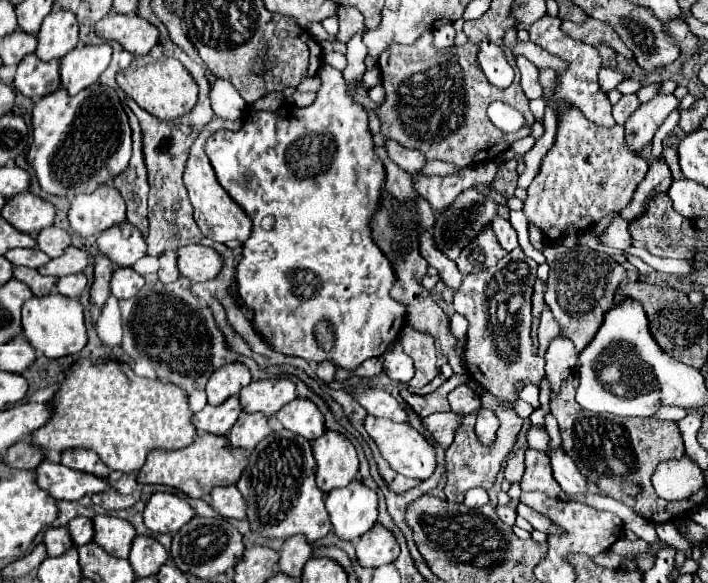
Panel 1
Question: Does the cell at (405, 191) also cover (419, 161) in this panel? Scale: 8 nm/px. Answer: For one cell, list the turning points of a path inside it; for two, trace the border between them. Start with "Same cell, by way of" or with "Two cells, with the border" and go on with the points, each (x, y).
Two cells, with the border (384, 146), (385, 150), (387, 151), (388, 157), (395, 164), (397, 164), (399, 168), (402, 168), (403, 170), (405, 170), (405, 172), (414, 175)

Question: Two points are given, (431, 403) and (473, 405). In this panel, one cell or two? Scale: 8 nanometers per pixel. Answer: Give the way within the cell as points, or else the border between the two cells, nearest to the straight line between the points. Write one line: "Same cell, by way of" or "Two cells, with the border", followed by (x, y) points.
Two cells, with the border (450, 411), (448, 395), (455, 388), (461, 387), (463, 384), (467, 383)

